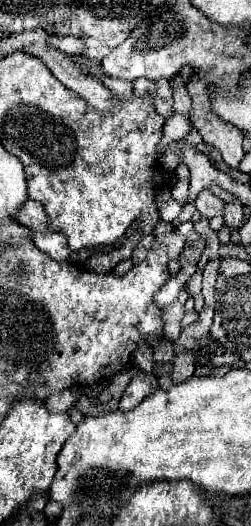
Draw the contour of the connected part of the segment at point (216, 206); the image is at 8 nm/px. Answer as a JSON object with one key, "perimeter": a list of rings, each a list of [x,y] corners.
{"perimeter":[[[203,190],[203,192],[199,192],[199,196],[195,198],[195,206],[197,206],[197,210],[199,210],[201,216],[205,216],[205,218],[213,218],[215,212],[221,214],[225,202],[223,202],[221,198],[217,198],[215,194],[211,194],[209,190]]]}

